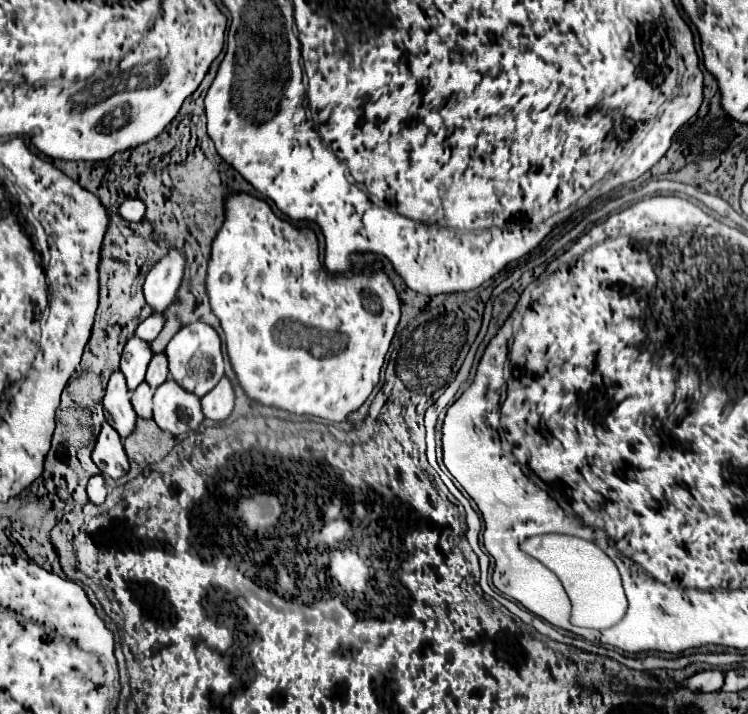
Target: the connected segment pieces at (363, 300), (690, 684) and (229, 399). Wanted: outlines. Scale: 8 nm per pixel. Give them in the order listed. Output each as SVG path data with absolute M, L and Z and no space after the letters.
M234 192L224 198L224 224L210 244L206 278L208 300L222 324L232 370L250 400L328 422L346 422L360 410L380 382L380 370L400 320L400 298L380 260L362 264L354 272L330 274L320 266L318 238L312 228L298 228L278 218L264 200Z
M706 670L684 680L682 688L692 692L716 692L722 688L722 682L724 682L724 674L720 670Z
M224 376L206 396L200 398L200 404L204 418L212 422L226 420L234 408L234 388L230 380Z

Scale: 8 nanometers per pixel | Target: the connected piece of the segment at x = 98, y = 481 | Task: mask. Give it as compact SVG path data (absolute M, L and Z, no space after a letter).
M94 476L90 478L88 486L86 486L86 494L88 494L88 502L90 504L102 504L106 498L106 484L102 476Z

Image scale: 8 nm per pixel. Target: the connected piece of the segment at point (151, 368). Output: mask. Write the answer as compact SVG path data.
M154 354L150 364L148 364L148 372L146 372L146 384L156 390L164 380L168 378L168 360L164 354Z

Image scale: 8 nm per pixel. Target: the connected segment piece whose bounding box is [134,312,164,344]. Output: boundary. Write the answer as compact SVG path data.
M154 312L150 318L146 318L144 322L140 322L140 326L136 328L134 336L150 344L150 342L160 334L162 326L164 326L164 316L162 316L162 312Z

